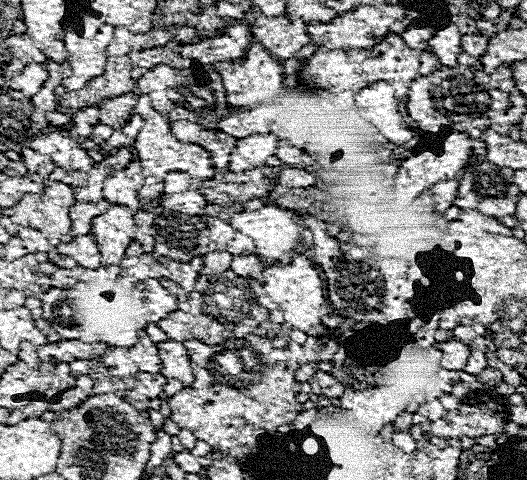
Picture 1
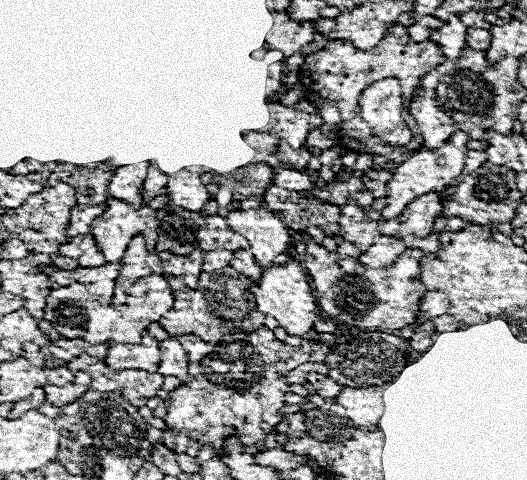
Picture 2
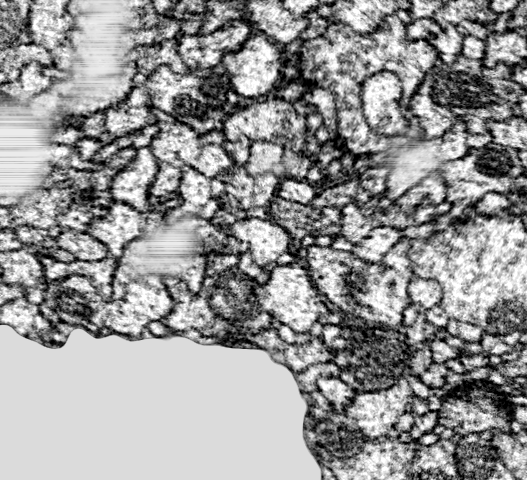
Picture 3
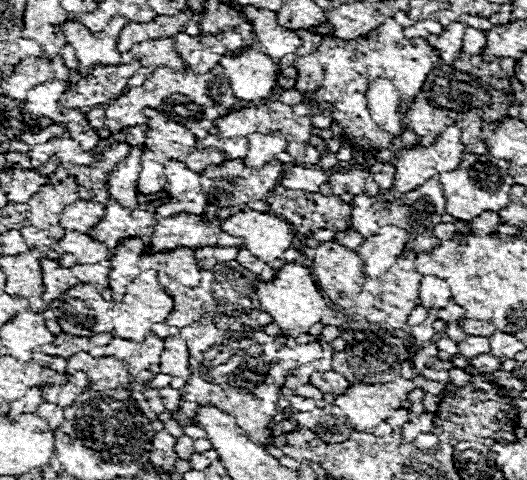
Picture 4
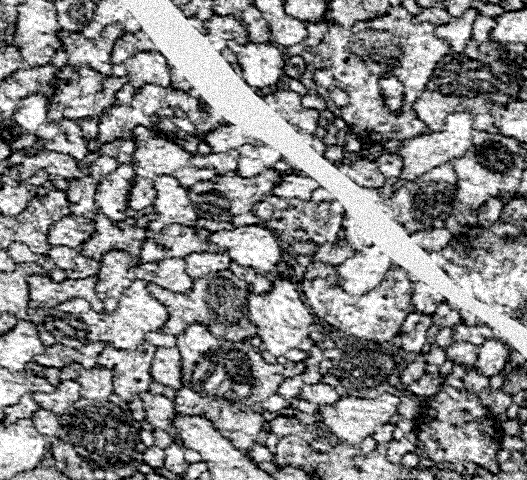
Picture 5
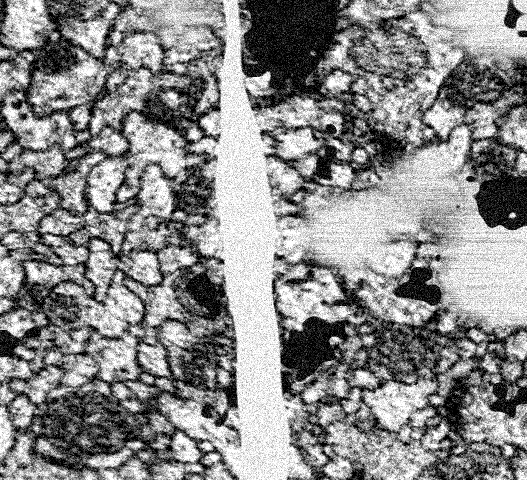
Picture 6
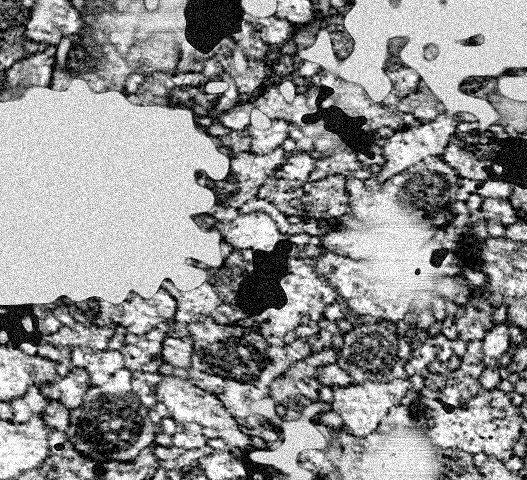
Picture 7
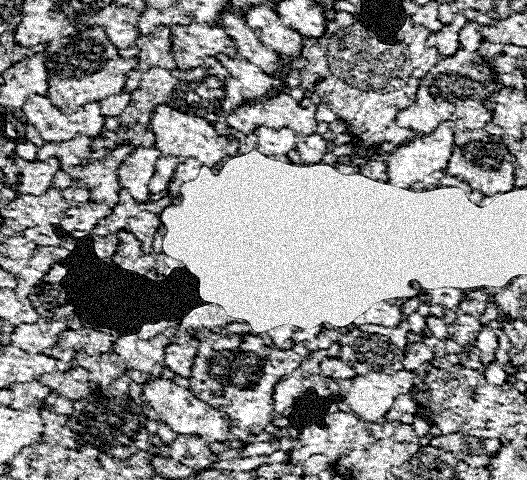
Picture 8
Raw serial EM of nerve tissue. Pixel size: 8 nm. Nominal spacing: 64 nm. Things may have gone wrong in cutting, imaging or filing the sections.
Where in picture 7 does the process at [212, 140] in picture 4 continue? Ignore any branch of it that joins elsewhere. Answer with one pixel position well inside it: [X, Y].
[240, 142]

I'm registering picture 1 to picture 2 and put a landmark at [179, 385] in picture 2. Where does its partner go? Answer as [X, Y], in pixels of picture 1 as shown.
[182, 386]

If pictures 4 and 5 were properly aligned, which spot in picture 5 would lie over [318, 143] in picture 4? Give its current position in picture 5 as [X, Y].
[323, 136]

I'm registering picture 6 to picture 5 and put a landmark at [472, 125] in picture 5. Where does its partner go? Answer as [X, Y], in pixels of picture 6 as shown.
[474, 139]

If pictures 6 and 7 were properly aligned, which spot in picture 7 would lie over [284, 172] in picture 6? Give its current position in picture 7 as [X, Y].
[251, 169]

